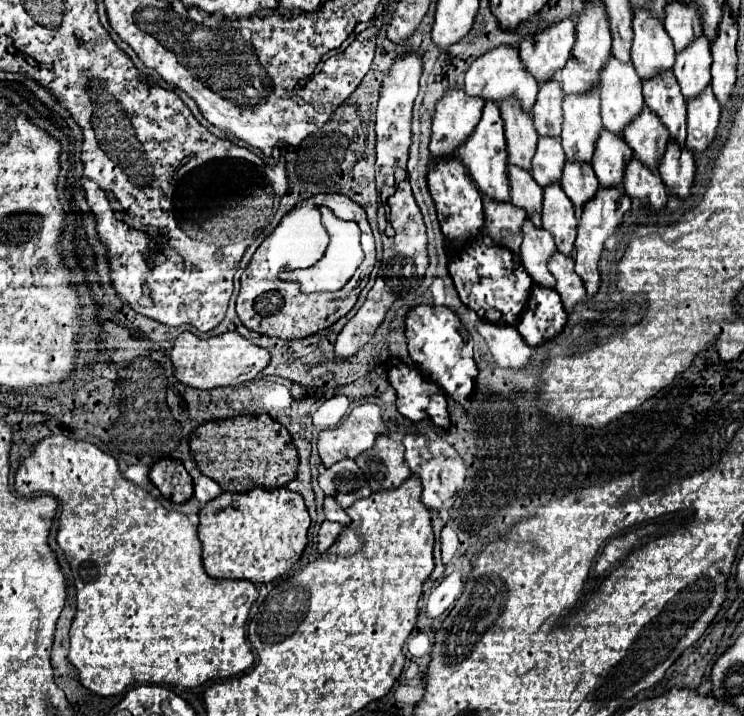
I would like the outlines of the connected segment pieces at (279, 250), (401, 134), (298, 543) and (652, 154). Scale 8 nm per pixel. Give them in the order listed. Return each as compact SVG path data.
M316 194L308 200L304 200L302 204L294 206L280 220L280 224L274 228L274 232L258 246L248 268L242 274L242 280L240 280L242 288L240 288L240 294L236 300L236 312L248 330L254 330L254 332L260 332L266 336L278 336L284 340L304 338L304 336L316 334L316 332L332 326L338 318L348 314L352 310L352 306L356 304L358 294L362 292L362 288L368 282L368 276L364 276L362 272L356 272L352 276L352 280L334 294L302 294L296 284L286 284L286 282L278 280L278 272L282 270L284 264L318 260L320 252L326 248L326 240L306 240L308 234L320 234L322 226L320 226L320 218L318 218L318 210L316 210L318 206L328 206L330 210L336 212L336 216L352 218L354 222L358 222L358 226L362 230L362 248L366 252L368 266L372 266L376 262L374 236L372 236L364 208L360 208L346 194Z
M416 54L398 58L390 68L390 74L382 82L382 92L376 108L376 182L378 188L394 180L396 168L406 168L408 150L410 150L410 124L412 124L412 106L418 96L422 64Z
M254 488L244 494L220 494L210 500L200 510L200 526L198 536L202 540L202 562L204 570L212 578L230 578L230 580L250 580L252 584L266 584L276 580L278 576L288 574L294 564L300 560L306 544L308 544L308 528L310 516L304 506L304 500L298 492L288 488L262 490Z
M646 106L642 114L638 114L632 124L624 130L624 140L632 148L634 156L652 172L658 172L658 166L664 158L664 150L668 146L670 134L660 124L656 114L652 114Z

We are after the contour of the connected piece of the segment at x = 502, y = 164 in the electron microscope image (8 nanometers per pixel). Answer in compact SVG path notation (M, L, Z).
M488 102L482 110L482 120L478 122L476 130L468 136L468 142L464 142L464 146L460 146L458 150L458 158L460 162L466 166L468 176L472 178L472 182L478 186L478 190L492 198L492 200L500 200L500 202L508 202L510 200L510 184L508 184L508 160L506 160L506 140L504 140L504 126L502 126L502 118L500 118L500 110L496 102Z

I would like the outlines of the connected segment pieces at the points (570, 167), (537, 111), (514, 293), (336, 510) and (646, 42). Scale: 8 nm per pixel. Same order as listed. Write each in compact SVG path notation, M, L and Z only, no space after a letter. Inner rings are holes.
M566 162L560 186L574 204L576 214L582 212L586 202L590 202L600 188L596 182L596 174L592 174L592 166L584 166L578 162Z
M556 78L540 86L536 104L532 108L532 120L538 136L560 136L562 100L564 100L564 92L560 90L560 82Z
M482 234L476 242L470 242L456 250L448 250L448 258L450 258L448 270L456 284L460 300L468 308L472 308L478 314L478 318L486 320L484 314L494 308L502 314L498 324L514 326L518 322L534 282L532 278L528 278L528 272L524 270L524 266L520 266L520 258L514 252L504 250L490 236Z
M326 498L324 500L324 514L326 514L326 520L332 520L332 522L340 522L342 526L348 526L350 524L350 518L348 514L342 510L342 506L336 502L336 498Z
M636 10L632 26L632 64L636 74L642 80L648 80L672 70L676 52L664 26L652 14L648 14L648 10Z

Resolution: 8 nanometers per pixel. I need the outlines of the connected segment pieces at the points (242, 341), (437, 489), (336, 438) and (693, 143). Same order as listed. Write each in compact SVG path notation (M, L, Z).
M182 332L174 340L170 352L174 364L174 376L192 388L216 388L216 386L238 386L248 380L254 380L270 362L270 352L252 344L248 338L238 332L226 332L214 338L198 338L192 332Z
M420 430L404 436L404 458L408 468L412 470L414 476L422 480L422 504L430 512L442 512L450 510L454 506L454 496L464 484L466 478L466 466L462 458L456 454L456 450L434 430Z
M362 404L350 412L346 422L334 430L324 430L318 436L318 454L328 468L340 462L342 456L356 458L364 450L372 448L380 434L386 434L386 422L382 420L380 406Z
M712 88L688 102L688 138L686 146L692 152L704 152L714 140L720 120L720 104L716 102Z

